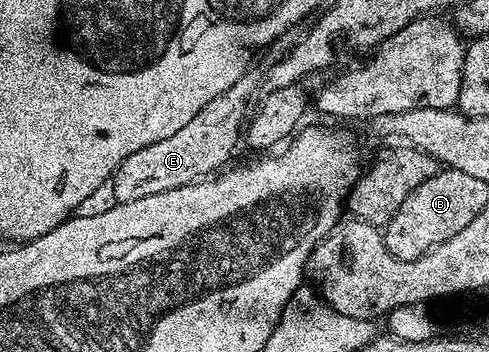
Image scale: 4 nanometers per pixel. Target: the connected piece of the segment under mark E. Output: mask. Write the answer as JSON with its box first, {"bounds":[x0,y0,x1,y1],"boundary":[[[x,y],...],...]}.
{"bounds":[111,74,259,204],"boundary":[[[252,74],[239,77],[235,86],[219,94],[219,98],[211,98],[211,102],[207,102],[207,106],[203,106],[203,110],[199,110],[199,114],[195,114],[183,130],[171,134],[171,138],[151,142],[151,146],[143,146],[143,150],[135,150],[135,154],[123,158],[111,177],[112,199],[119,204],[135,202],[151,194],[163,194],[179,186],[196,184],[198,180],[212,177],[218,170],[224,169],[237,148],[237,140],[239,144],[242,139],[243,123],[250,111],[257,84],[259,88],[258,77],[256,80]]]}

